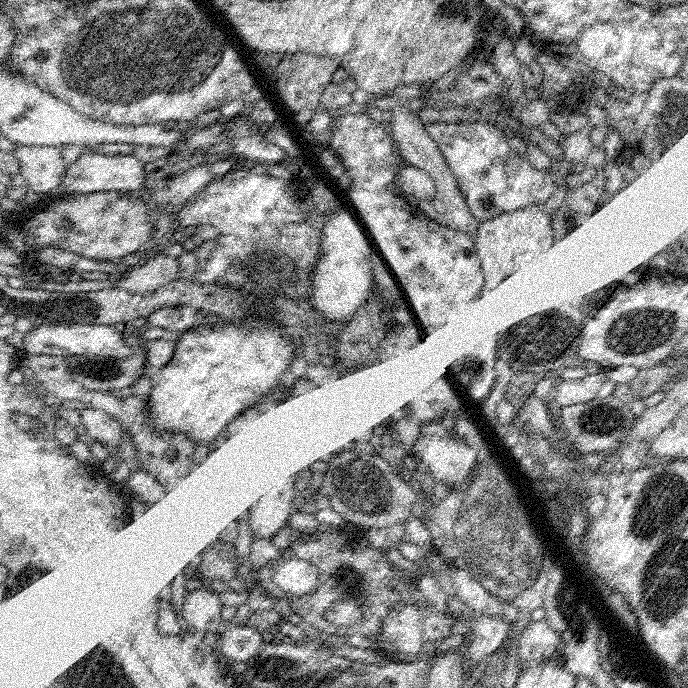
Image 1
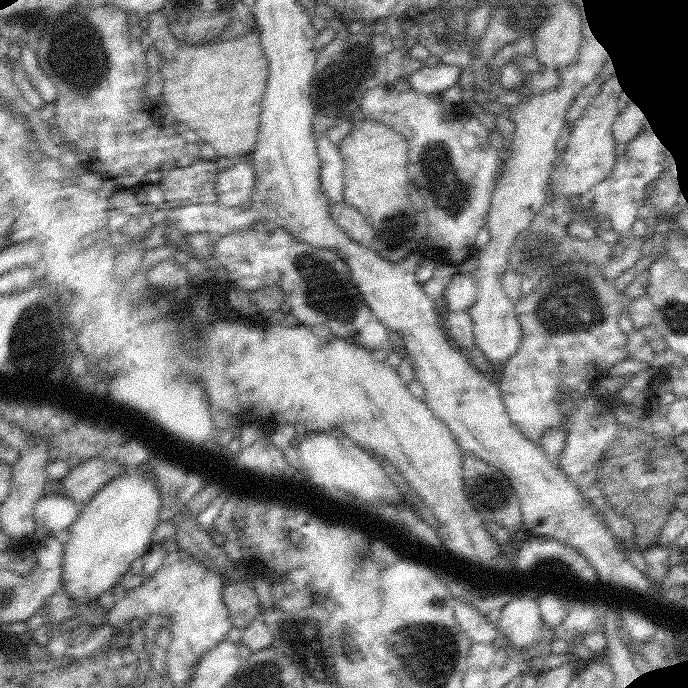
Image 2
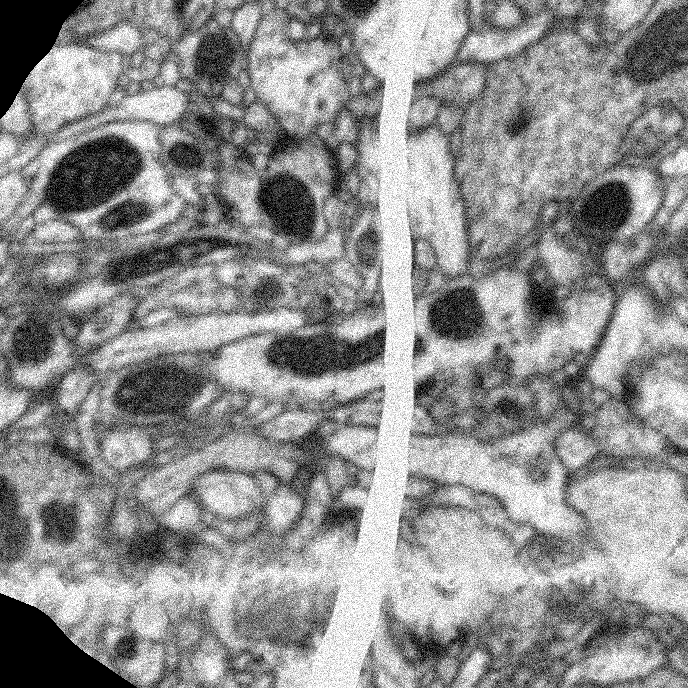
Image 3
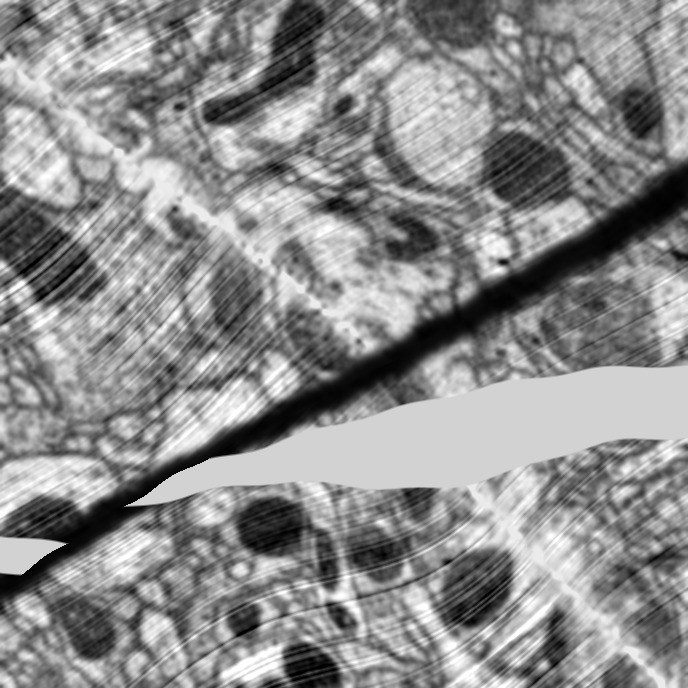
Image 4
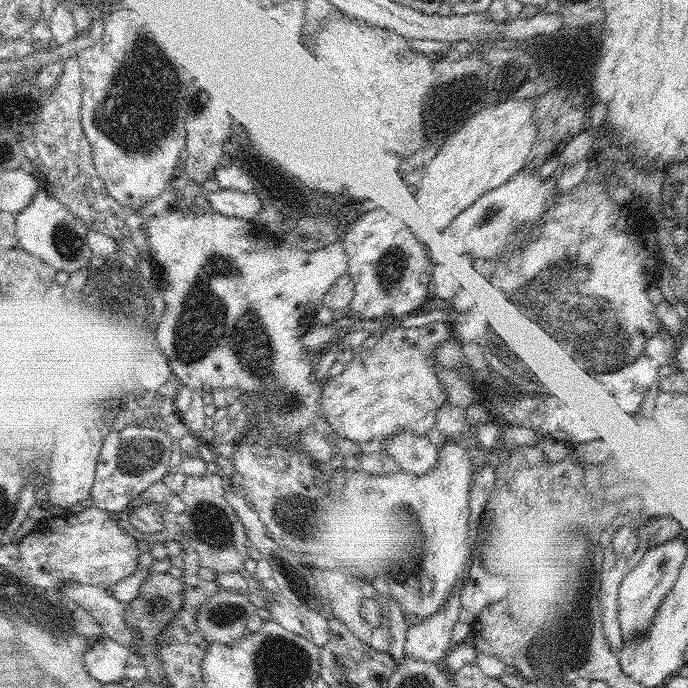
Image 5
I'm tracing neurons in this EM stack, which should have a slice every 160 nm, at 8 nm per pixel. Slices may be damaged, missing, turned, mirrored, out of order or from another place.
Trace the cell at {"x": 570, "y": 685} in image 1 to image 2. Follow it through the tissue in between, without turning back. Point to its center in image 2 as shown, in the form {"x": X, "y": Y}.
{"x": 521, "y": 622}

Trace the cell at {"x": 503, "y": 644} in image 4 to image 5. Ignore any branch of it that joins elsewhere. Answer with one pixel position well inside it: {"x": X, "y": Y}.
{"x": 433, "y": 641}

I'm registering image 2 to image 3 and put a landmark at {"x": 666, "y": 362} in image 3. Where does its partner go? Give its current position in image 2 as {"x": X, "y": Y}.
{"x": 95, "y": 182}

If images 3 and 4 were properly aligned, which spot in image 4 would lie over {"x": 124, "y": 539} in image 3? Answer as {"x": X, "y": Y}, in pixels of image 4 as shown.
{"x": 595, "y": 529}

